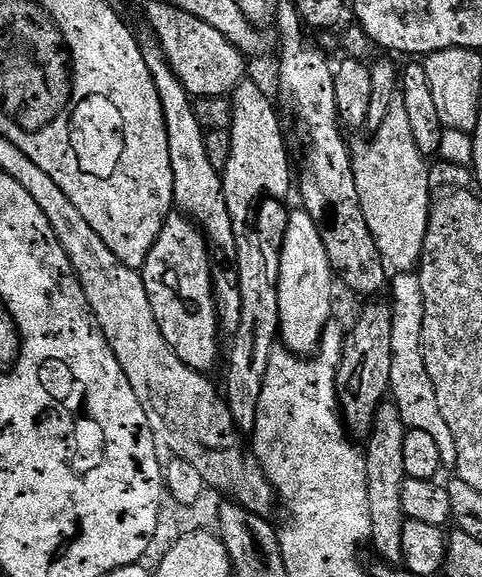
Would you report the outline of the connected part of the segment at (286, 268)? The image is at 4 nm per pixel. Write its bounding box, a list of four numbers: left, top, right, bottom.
[277,208,337,355]

